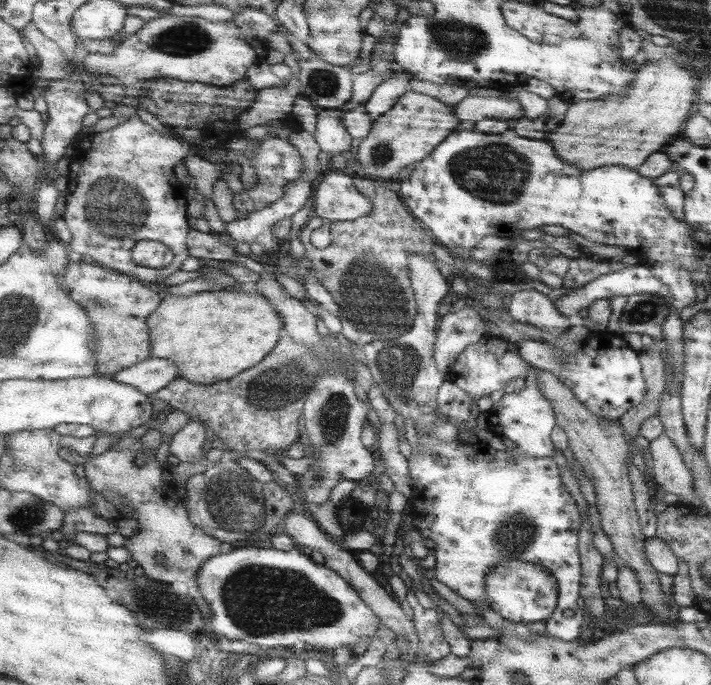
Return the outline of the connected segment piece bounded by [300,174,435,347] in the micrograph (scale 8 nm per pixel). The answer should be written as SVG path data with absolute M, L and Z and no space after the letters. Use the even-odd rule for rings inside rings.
M352 174L352 183L357 192L370 202L369 212L355 220L332 223L331 242L327 247L316 248L311 244L311 234L319 224L315 219L308 220L307 225L301 228L300 240L312 264L312 275L325 285L337 301L336 317L341 322L338 336L345 343L363 347L374 341L391 341L409 331L417 314L414 294L407 278L407 254L425 257L435 265L435 258L431 254L431 247L435 244L429 231L409 214L399 195L387 189L383 182Z

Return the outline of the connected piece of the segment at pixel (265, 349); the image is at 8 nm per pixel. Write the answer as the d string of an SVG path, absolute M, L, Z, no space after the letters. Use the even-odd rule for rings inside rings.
M229 287L188 296L165 294L159 308L148 318L147 328L151 358L173 360L179 366L179 378L210 385L235 378L264 361L281 341L283 319L276 306L257 288Z

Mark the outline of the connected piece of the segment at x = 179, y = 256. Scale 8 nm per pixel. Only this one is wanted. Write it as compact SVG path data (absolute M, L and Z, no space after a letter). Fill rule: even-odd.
M138 115L129 117L126 121L119 123L113 128L110 128L106 132L93 133L90 136L87 135L82 137L81 141L75 146L75 152L71 155L70 164L70 174L67 180L67 190L65 196L65 211L61 218L64 219L66 226L72 233L72 239L68 243L68 248L79 253L82 256L88 256L92 262L98 263L101 266L109 267L110 269L116 270L118 273L123 273L126 275L132 275L145 282L159 283L168 280L172 274L179 272L183 262L187 258L191 258L191 253L189 252L187 246L187 239L189 238L189 231L192 229L189 227L189 218L187 217L187 190L186 186L183 186L181 182L175 176L175 166L184 162L184 158L191 154L195 154L195 148L191 146L188 142L181 141L179 138L166 138L163 134L159 134L153 126L146 124L139 118ZM140 240L157 240L157 242L162 242L170 251L171 258L163 268L149 268L145 266L139 266L132 257L133 247Z

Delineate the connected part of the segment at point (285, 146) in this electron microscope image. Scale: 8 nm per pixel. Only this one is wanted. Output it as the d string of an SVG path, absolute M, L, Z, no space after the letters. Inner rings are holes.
M266 136L260 140L259 147L255 150L253 167L257 174L257 183L253 187L239 188L234 196L234 205L241 212L256 213L271 206L286 195L286 186L299 180L302 176L303 159L301 152L293 142L281 140L277 137Z

